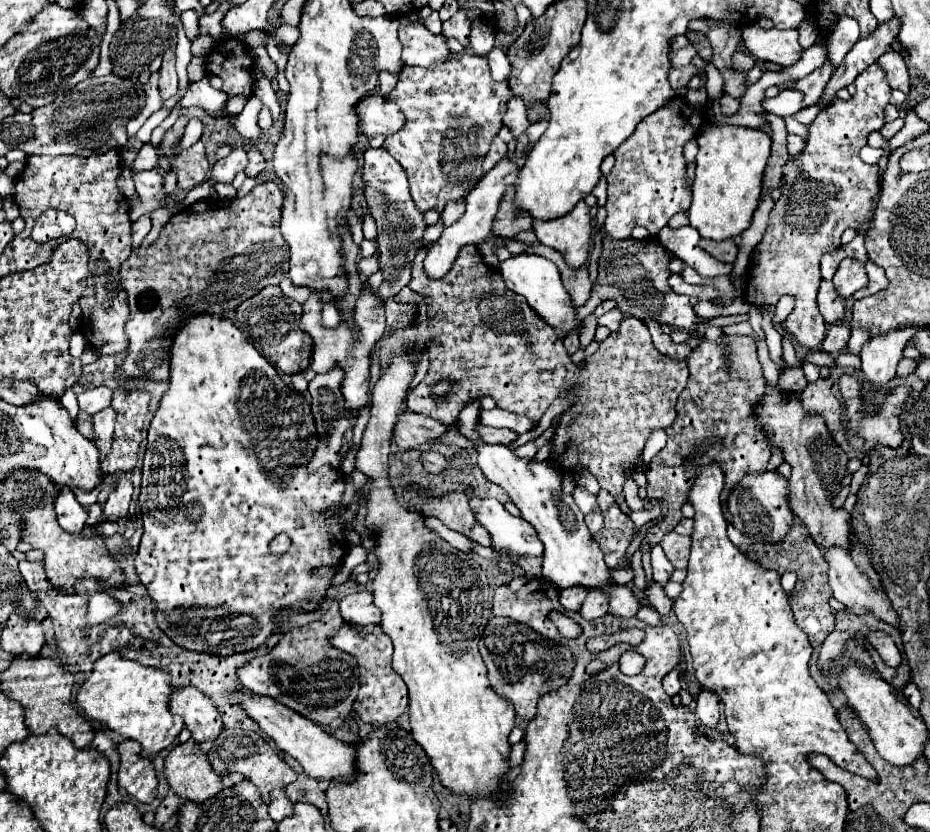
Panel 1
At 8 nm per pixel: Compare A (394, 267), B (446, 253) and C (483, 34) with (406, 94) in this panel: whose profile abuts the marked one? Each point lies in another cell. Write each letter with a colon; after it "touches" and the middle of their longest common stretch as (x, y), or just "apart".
A: touches (406, 178)
B: touches (473, 187)
C: touches (475, 53)

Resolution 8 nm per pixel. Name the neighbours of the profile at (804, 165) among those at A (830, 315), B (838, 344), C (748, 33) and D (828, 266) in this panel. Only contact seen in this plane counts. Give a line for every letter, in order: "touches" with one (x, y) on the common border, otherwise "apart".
A: touches (817, 304)
B: touches (824, 337)
C: apart
D: touches (822, 257)

